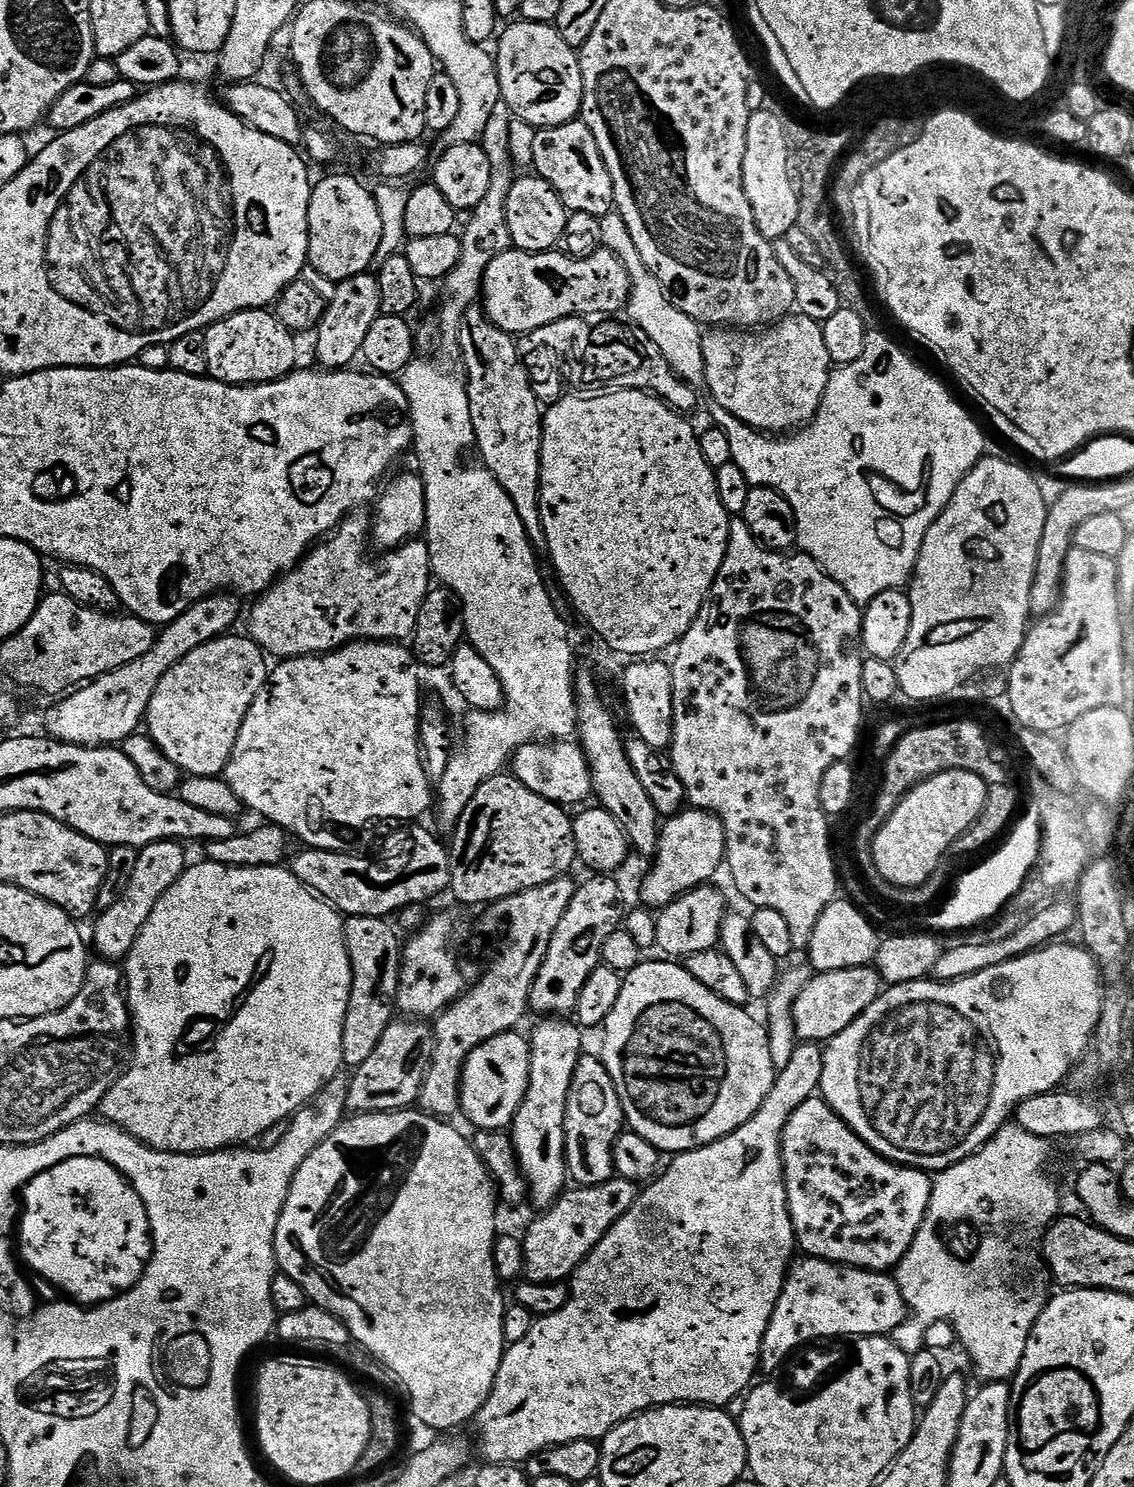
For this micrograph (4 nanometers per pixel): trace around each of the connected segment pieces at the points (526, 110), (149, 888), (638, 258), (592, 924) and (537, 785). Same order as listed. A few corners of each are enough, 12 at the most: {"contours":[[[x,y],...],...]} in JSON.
{"contours":[[[551,24],[499,33],[501,101],[537,130],[577,119],[577,49]],[[183,843],[139,849],[123,892],[95,917],[97,957],[127,957],[190,860]],[[619,212],[600,217],[600,243],[628,272],[626,312],[693,386],[701,329],[642,262]],[[619,882],[577,887],[528,995],[533,1013],[575,1013],[621,923]],[[579,743],[523,744],[511,771],[561,806],[593,795]]]}

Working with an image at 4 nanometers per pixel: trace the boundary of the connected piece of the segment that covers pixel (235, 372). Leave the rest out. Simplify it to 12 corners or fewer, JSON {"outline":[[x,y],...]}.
{"outline":[[251,308],[204,332],[208,376],[268,384],[297,367],[297,337]]}

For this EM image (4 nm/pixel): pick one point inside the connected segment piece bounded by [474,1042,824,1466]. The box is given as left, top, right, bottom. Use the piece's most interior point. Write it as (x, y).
(671, 1307)

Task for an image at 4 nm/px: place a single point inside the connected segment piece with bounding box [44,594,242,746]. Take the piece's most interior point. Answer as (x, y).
(100, 713)

